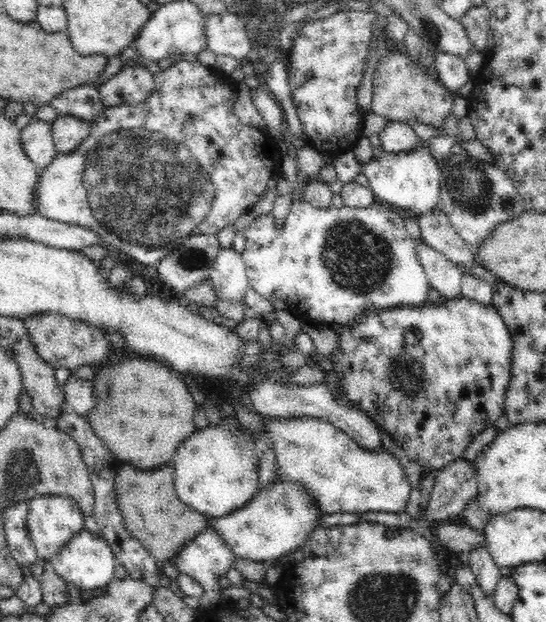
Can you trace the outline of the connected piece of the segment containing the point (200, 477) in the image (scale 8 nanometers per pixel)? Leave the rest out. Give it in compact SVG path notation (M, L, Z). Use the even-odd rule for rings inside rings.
M236 415L222 418L214 427L209 425L207 428L198 429L178 447L171 463L174 467L173 484L178 498L184 505L206 517L229 516L230 513L248 505L258 493L259 467L264 452L265 449L261 449L255 435L240 425Z

